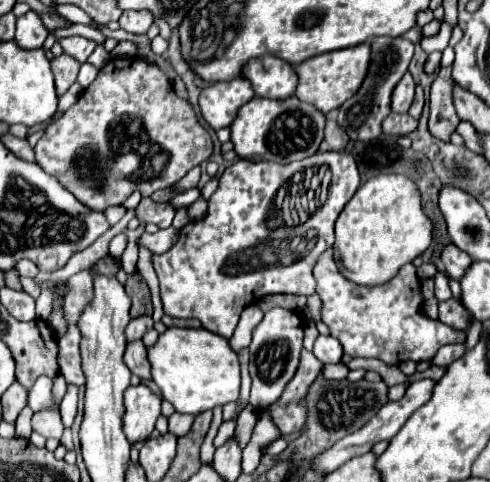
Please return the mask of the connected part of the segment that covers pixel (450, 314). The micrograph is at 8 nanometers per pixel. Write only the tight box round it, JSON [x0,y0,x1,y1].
[438,298,470,330]

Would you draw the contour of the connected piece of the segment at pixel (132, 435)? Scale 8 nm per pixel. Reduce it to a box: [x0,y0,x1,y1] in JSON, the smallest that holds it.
[124,384,160,444]

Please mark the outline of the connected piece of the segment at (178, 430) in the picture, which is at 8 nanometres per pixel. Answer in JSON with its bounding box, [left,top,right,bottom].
[168,412,194,436]

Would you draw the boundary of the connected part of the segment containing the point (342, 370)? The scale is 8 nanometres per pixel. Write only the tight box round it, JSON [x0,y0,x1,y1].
[324,362,350,380]

